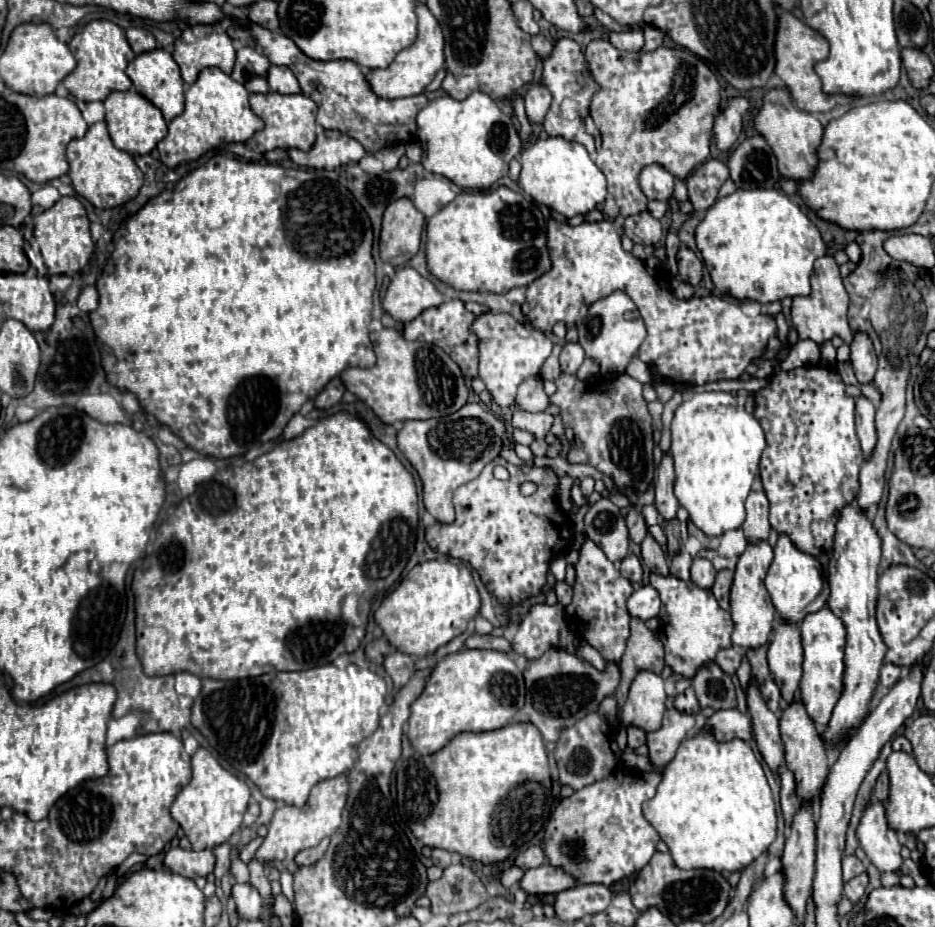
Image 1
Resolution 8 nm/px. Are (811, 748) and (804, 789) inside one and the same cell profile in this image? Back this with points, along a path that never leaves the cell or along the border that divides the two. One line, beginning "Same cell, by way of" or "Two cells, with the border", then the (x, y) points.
Same cell, by way of (805, 775)

